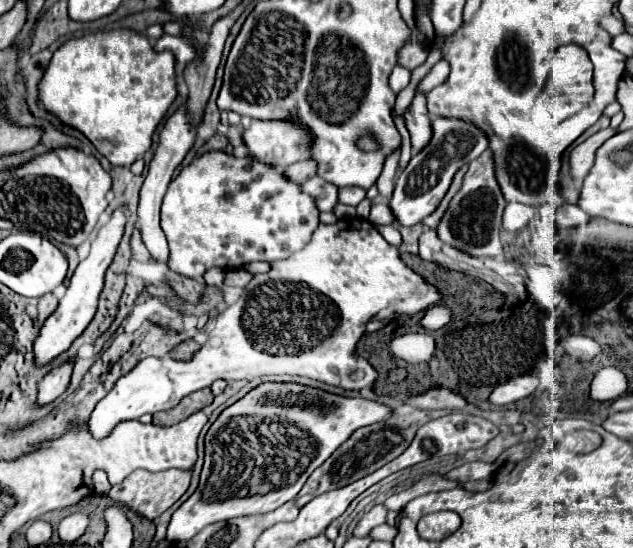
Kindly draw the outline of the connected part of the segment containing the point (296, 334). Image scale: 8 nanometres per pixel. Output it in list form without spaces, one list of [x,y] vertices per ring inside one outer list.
[[[341,218],[335,224],[321,224],[303,250],[287,260],[273,262],[269,272],[255,274],[255,278],[245,286],[243,296],[217,316],[215,326],[207,334],[207,342],[189,360],[173,360],[169,356],[145,358],[129,374],[121,376],[115,388],[91,412],[89,432],[95,438],[107,436],[117,422],[169,410],[191,392],[207,388],[215,380],[231,382],[261,376],[305,376],[343,390],[373,388],[377,370],[355,352],[359,338],[365,332],[365,324],[373,318],[393,320],[401,314],[415,314],[427,310],[439,300],[441,294],[437,288],[409,270],[401,262],[399,250],[387,244],[373,224],[359,218]]]

